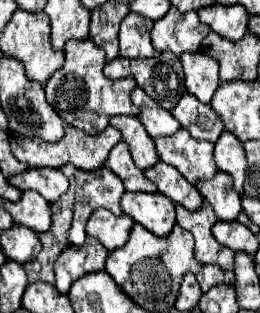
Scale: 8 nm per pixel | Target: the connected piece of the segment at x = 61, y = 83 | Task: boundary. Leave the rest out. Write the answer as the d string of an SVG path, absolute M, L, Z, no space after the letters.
M68 40L64 46L66 62L46 82L46 100L58 112L58 116L86 134L100 134L112 116L140 116L140 108L130 100L130 92L136 88L136 80L108 80L102 72L104 52L92 40Z

